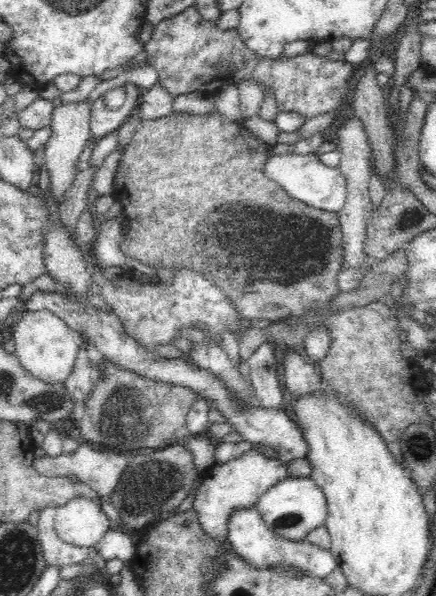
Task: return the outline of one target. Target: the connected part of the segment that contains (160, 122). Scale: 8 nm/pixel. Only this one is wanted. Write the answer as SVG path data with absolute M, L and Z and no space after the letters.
M172 112L166 117L142 121L132 136L130 145L124 150L118 169L114 174L112 196L120 201L123 215L128 223L128 231L119 243L119 248L126 255L150 267L163 265L167 269L172 269L173 272L180 268L192 267L192 270L200 272L212 280L216 287L220 288L223 295L228 297L238 308L245 323L252 321L258 323L276 322L288 316L303 316L310 310L322 307L322 303L328 303L332 301L332 297L342 293L337 281L340 271L344 268L343 233L341 232L339 214L324 209L316 209L306 205L303 201L292 199L266 174L267 161L271 157L274 157L273 146L254 136L243 123L230 121L218 112L206 115Z

